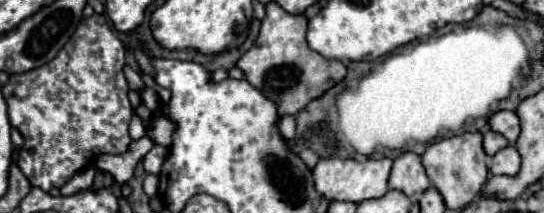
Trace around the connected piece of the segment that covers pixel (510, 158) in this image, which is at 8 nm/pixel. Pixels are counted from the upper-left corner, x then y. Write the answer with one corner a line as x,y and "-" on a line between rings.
515,147
501,149
489,161
489,171
493,175
509,175
509,177
513,177
513,175
519,173
519,169
521,169
521,157
519,157

